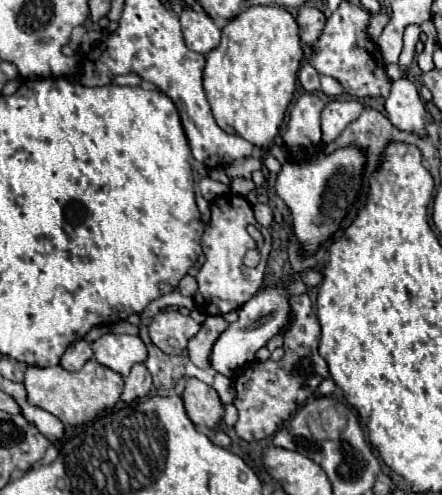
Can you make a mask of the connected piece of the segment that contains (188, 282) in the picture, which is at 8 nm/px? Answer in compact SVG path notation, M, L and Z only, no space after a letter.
M185 275L181 281L179 281L179 293L185 295L185 297L193 297L197 293L197 281L191 277L191 275Z

